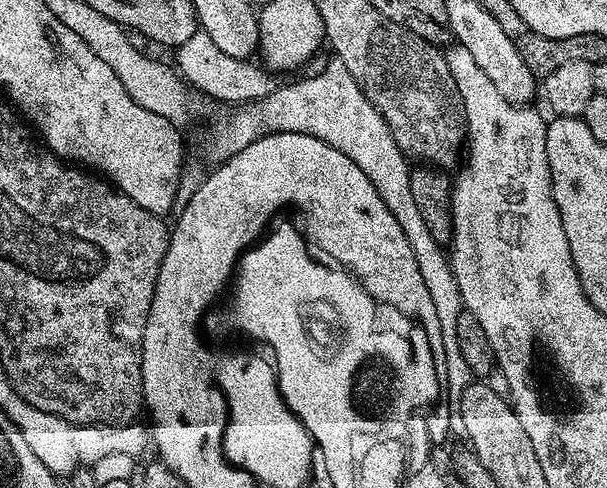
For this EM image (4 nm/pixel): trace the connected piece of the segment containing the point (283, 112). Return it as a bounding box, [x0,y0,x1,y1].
[207,59,473,439]

